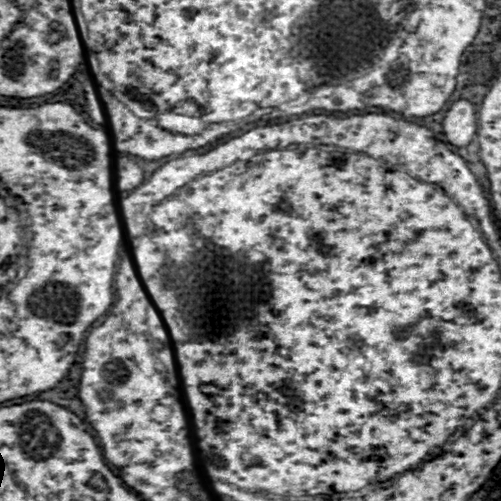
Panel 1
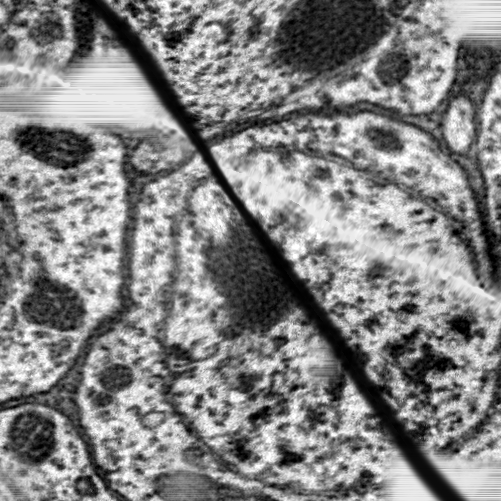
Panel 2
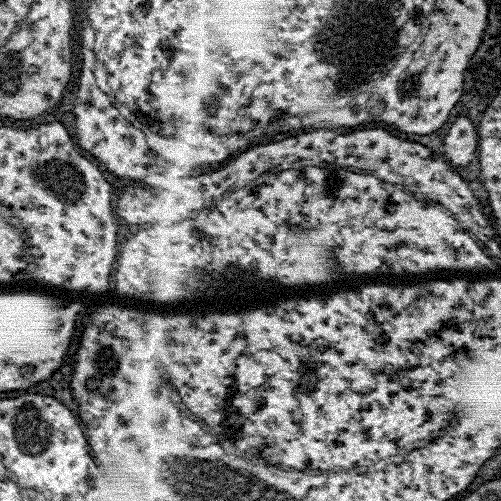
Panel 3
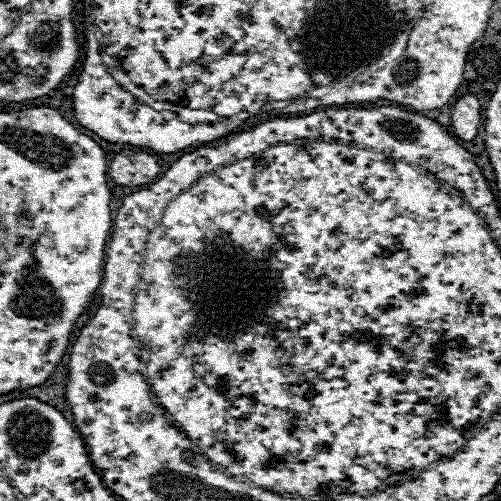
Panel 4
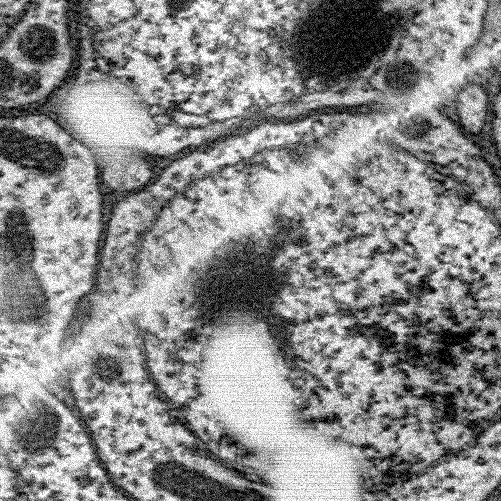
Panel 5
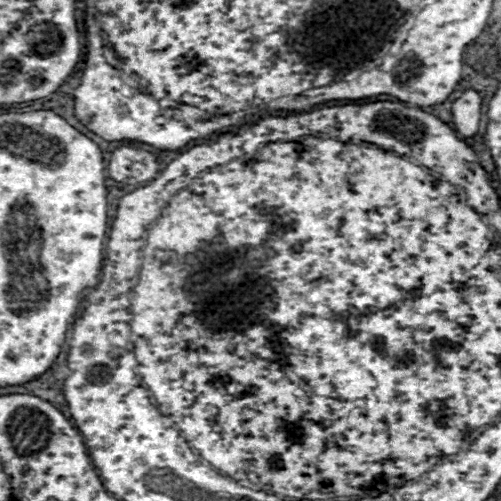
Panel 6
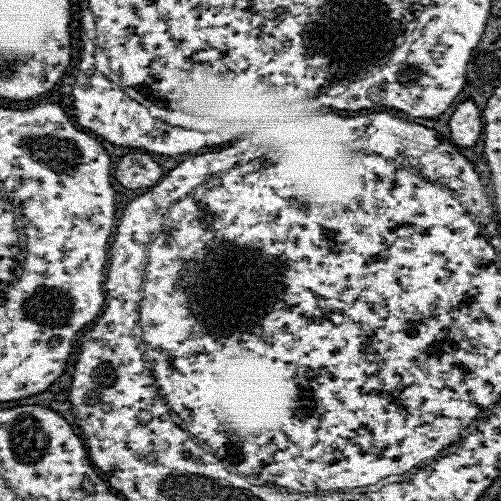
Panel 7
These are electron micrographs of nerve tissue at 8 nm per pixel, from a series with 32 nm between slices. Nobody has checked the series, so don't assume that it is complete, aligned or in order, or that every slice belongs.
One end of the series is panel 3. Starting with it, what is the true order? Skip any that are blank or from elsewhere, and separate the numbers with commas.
3, 7, 1, 2, 4, 5, 6

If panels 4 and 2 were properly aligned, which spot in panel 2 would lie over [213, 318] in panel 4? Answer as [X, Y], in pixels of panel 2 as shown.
[249, 310]

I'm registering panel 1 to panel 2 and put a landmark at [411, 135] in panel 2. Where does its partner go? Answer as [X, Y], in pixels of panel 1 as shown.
[416, 129]

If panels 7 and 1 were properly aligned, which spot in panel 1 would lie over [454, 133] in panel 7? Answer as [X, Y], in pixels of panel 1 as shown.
[448, 135]

